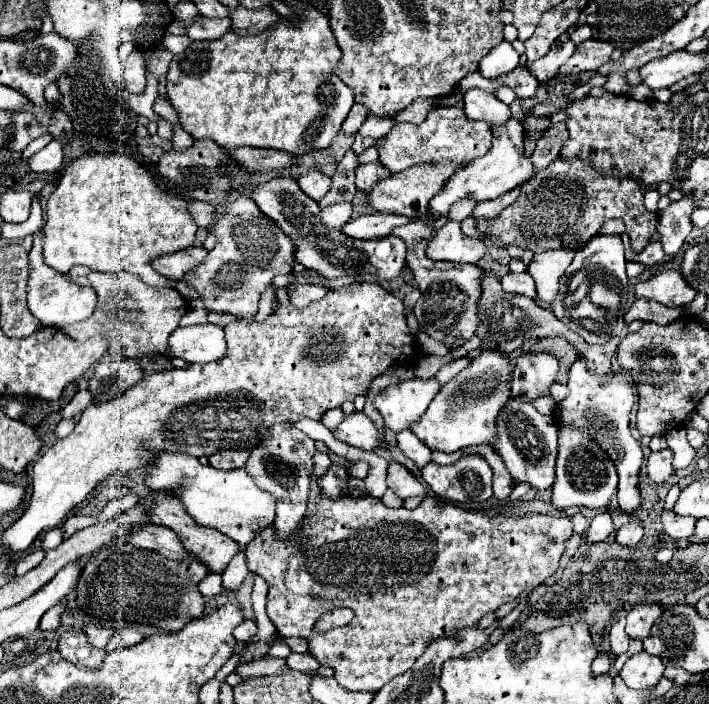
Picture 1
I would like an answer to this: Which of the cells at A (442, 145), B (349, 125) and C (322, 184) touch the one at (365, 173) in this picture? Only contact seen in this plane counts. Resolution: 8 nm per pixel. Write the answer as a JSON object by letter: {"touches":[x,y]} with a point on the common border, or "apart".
{"A":{"touches":[384,166]},"B":"apart","C":"apart"}

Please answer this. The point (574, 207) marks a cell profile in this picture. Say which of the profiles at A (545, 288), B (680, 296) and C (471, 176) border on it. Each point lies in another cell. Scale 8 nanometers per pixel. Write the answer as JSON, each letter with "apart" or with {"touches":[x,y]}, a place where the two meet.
{"A":{"touches":[555,249]},"B":"apart","C":{"touches":[528,180]}}

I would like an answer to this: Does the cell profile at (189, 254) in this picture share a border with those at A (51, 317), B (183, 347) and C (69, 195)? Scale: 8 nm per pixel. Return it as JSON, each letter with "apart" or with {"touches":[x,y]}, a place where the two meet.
{"A":"apart","B":"apart","C":{"touches":[167,254]}}

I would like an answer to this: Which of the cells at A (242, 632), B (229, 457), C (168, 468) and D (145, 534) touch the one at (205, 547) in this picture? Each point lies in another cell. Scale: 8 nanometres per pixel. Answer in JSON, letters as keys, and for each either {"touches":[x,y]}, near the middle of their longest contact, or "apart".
{"A":"apart","B":"apart","C":{"touches":[211,528]},"D":{"touches":[176,537]}}

